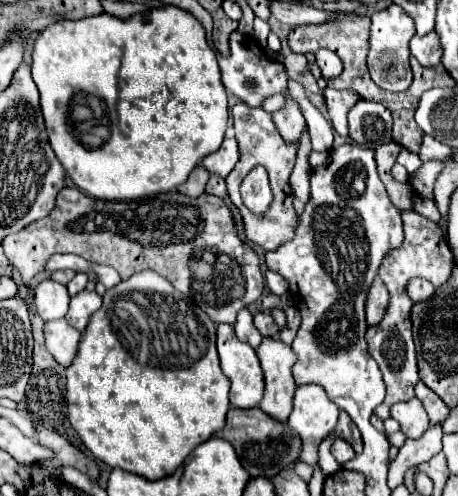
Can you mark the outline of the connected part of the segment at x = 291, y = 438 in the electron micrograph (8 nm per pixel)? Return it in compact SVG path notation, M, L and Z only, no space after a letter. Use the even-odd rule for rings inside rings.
M232 408L226 418L224 430L220 430L216 436L230 442L246 468L250 476L266 476L274 478L282 468L294 464L300 456L300 438L296 438L288 428L284 428L282 422L276 422L268 414L264 414L260 408L254 410L238 410Z

